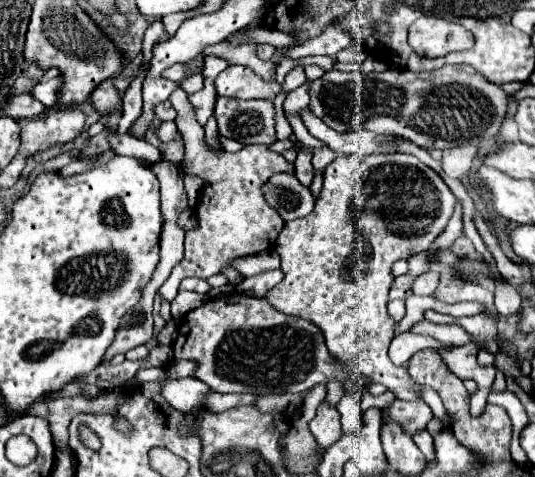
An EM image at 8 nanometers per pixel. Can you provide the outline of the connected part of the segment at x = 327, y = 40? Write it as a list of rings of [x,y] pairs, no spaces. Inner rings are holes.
[[[339,24],[329,26],[321,36],[303,42],[301,46],[295,46],[289,50],[289,58],[301,58],[301,56],[315,56],[315,54],[323,54],[323,56],[331,56],[335,58],[335,54],[339,50],[343,50],[345,46],[356,43],[350,34],[347,34]]]

